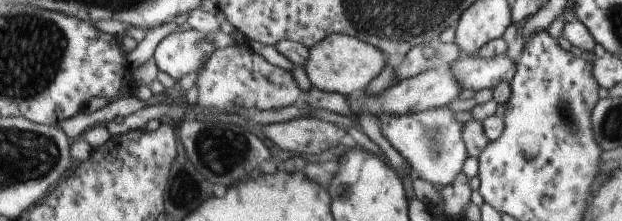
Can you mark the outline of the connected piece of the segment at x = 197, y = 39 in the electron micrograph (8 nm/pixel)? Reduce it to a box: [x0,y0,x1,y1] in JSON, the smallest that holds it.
[153,28,216,82]

